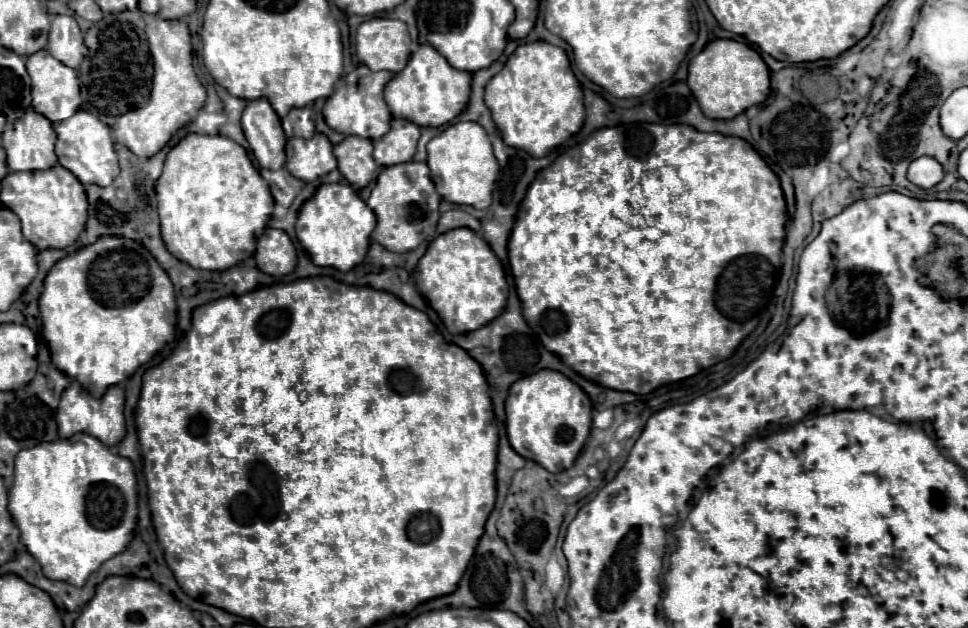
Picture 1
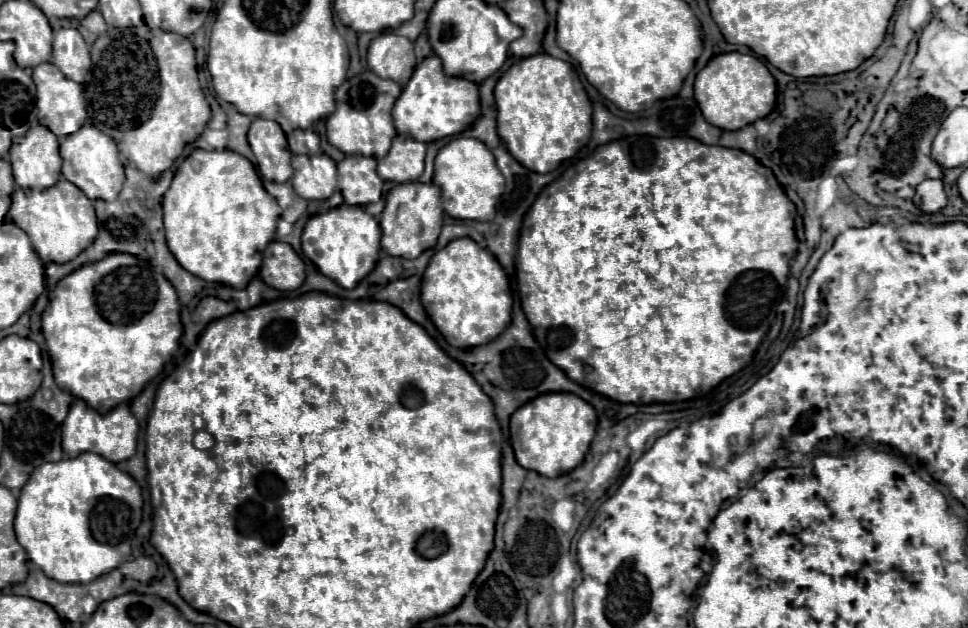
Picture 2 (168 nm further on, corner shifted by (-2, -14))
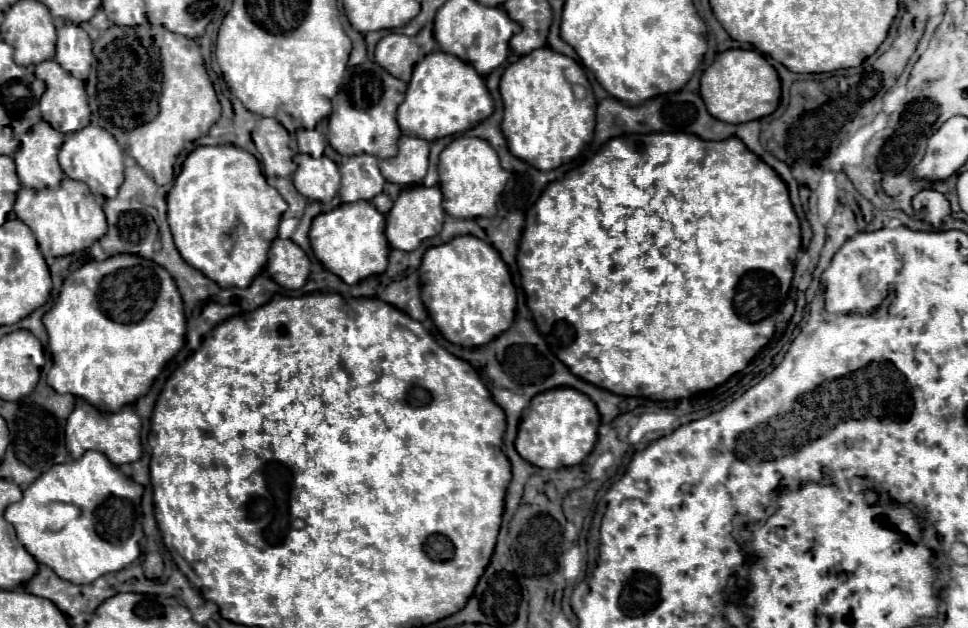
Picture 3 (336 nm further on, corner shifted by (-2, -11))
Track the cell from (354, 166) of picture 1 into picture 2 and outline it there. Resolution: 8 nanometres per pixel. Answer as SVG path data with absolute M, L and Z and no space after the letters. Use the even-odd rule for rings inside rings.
M346 156L338 164L338 184L346 204L366 206L382 196L382 180L376 174L376 158Z

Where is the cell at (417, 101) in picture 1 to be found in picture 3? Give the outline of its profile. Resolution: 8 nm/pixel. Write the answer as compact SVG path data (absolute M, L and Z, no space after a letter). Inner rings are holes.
M434 51L414 67L406 99L398 107L398 125L404 135L410 133L414 137L434 141L472 129L476 123L492 115L492 111L494 103L484 79L454 55Z

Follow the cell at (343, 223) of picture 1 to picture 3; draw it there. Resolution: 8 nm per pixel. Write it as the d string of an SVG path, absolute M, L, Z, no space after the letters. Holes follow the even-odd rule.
M370 201L342 203L328 213L316 215L310 227L310 245L316 259L348 285L386 271L388 265L390 247L384 239L384 215Z

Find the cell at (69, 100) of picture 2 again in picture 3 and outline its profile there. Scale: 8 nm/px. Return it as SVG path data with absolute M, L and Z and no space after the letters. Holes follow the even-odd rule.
M54 59L38 63L34 73L38 79L42 79L46 83L46 91L40 97L40 111L42 111L42 119L46 123L50 123L60 133L72 133L72 131L78 131L90 123L90 107L88 107L84 81L72 77Z

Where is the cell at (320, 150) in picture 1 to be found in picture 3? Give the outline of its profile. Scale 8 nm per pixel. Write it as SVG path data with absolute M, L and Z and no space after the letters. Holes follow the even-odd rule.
M298 153L296 157L296 173L292 175L294 187L308 199L328 203L340 189L340 171L338 165L326 155L314 159L306 153Z

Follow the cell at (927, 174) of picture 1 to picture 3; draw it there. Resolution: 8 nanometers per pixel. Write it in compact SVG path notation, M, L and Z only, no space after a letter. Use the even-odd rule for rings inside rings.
M922 189L920 193L916 193L912 199L912 207L918 219L928 221L934 227L940 227L942 219L950 213L948 199L940 191L934 191L934 189Z

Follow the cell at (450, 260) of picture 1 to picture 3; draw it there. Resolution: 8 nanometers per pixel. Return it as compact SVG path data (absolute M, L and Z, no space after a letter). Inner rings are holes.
M474 235L454 237L452 241L430 247L420 265L422 301L440 333L456 345L480 347L504 333L516 311L516 289L510 271L498 251Z

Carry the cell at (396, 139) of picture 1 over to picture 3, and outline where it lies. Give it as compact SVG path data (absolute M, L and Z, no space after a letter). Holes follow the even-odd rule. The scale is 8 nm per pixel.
M402 135L398 139L398 155L380 161L380 171L386 181L398 185L418 185L428 169L430 143L418 137Z

